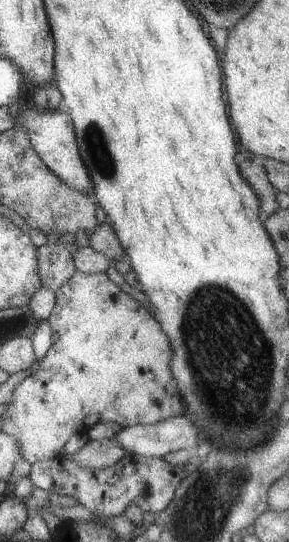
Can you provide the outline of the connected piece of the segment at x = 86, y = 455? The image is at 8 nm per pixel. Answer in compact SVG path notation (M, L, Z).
M113 437L112 440L88 440L80 449L77 449L77 452L63 455L62 459L69 459L79 467L99 469L117 463L124 455L127 455L127 451L121 449Z

